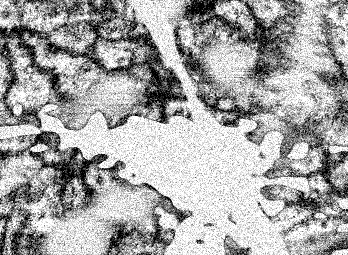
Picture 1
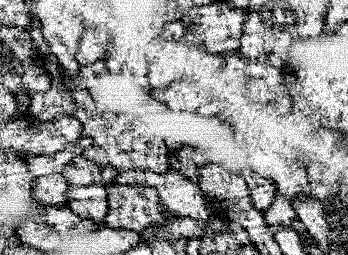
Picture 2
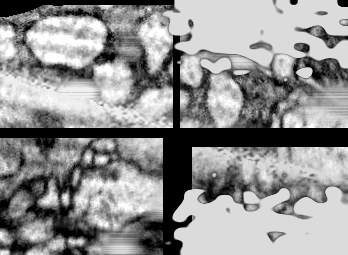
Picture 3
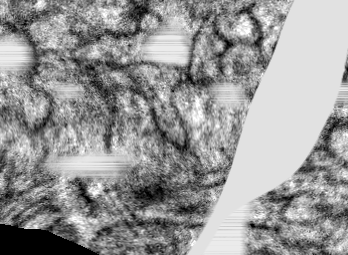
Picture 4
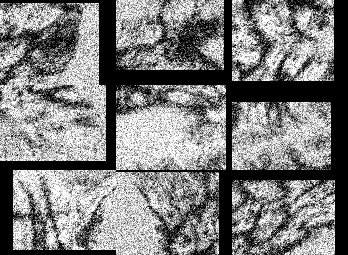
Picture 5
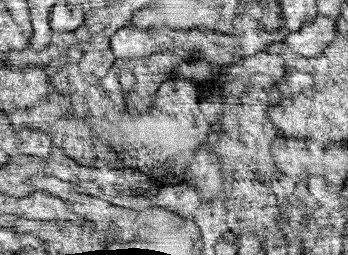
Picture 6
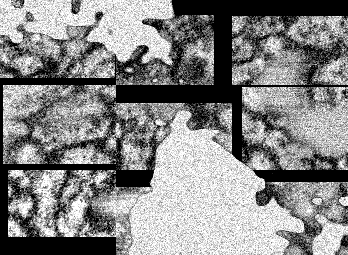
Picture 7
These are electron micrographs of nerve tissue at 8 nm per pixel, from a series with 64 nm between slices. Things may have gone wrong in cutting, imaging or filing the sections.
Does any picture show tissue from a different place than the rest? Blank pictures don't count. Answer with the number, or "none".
3

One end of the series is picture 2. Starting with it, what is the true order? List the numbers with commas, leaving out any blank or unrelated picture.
2, 4, 6, 7, 1, 5

